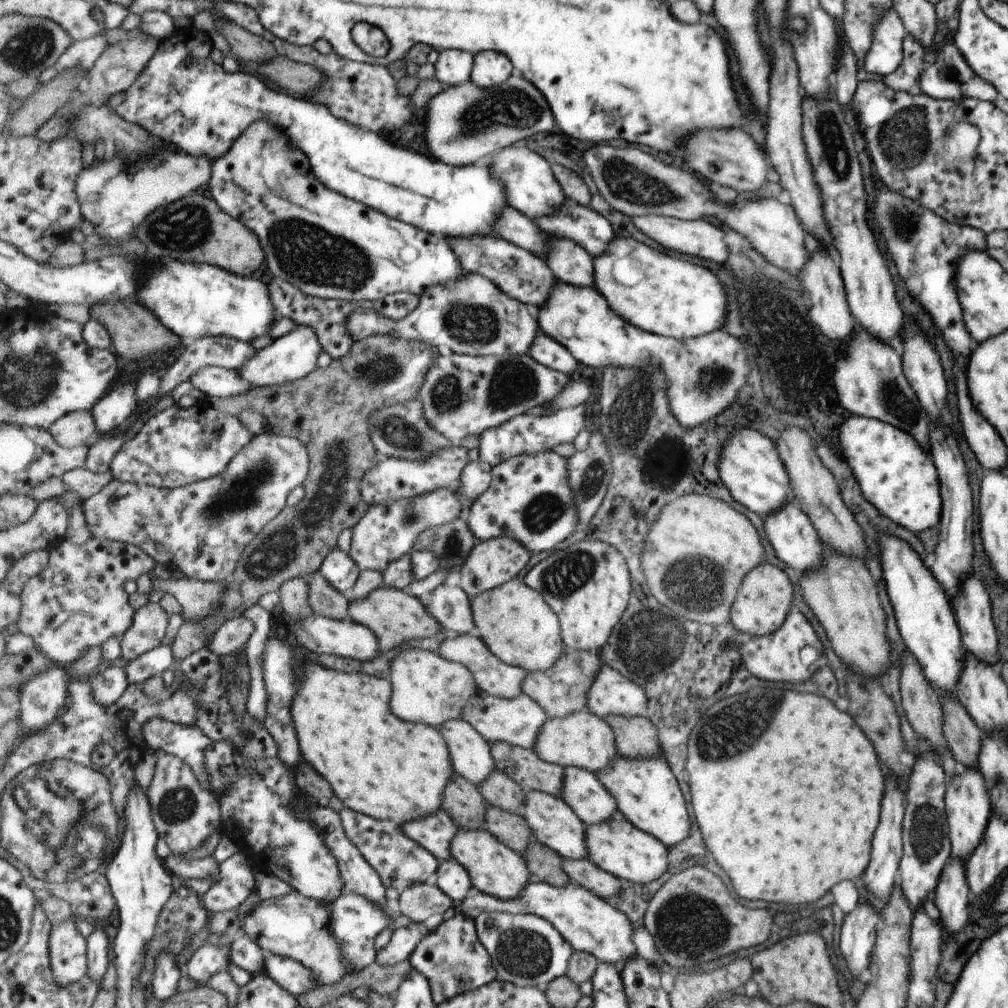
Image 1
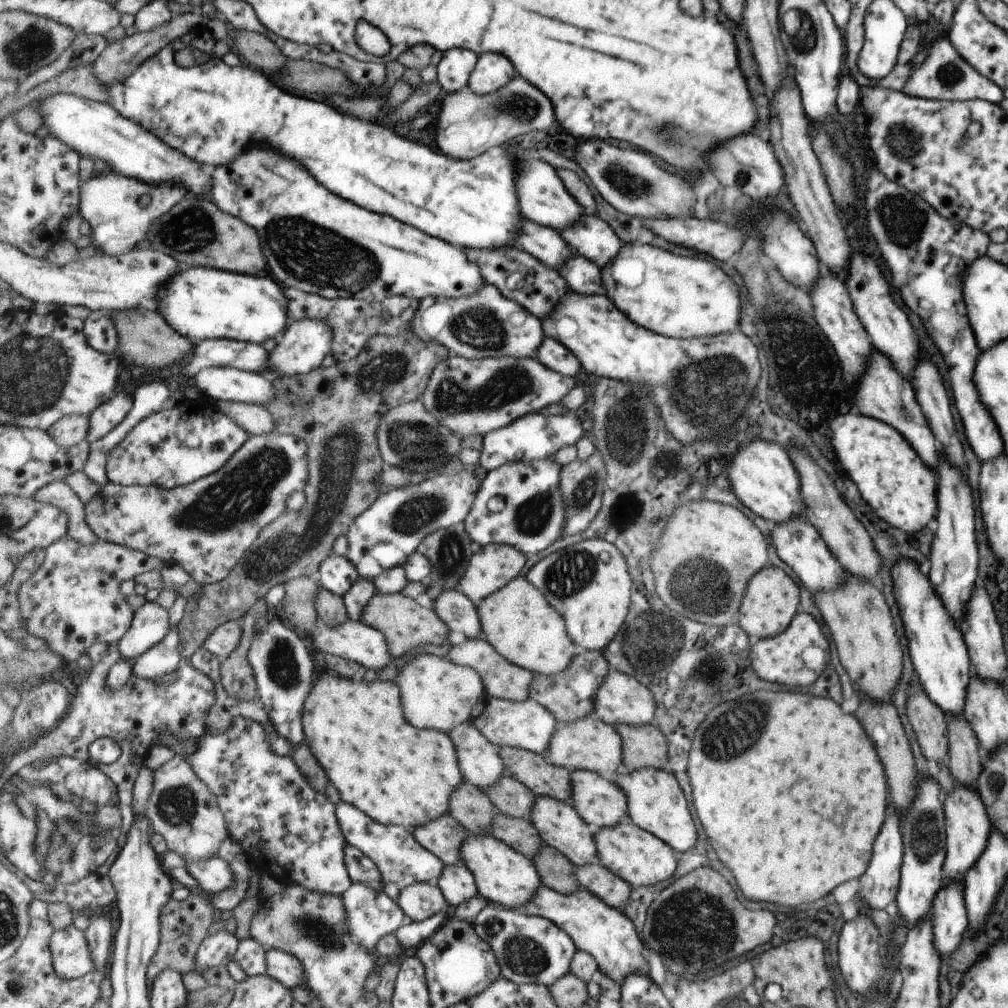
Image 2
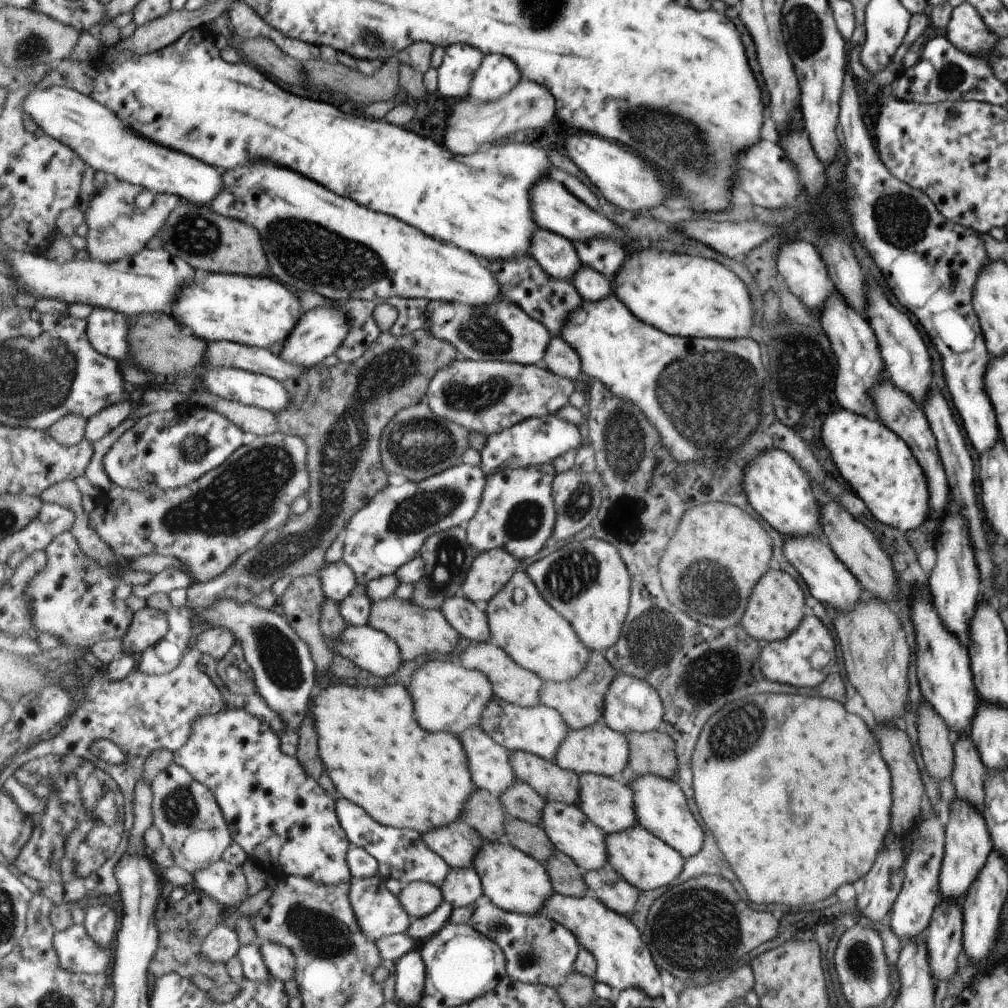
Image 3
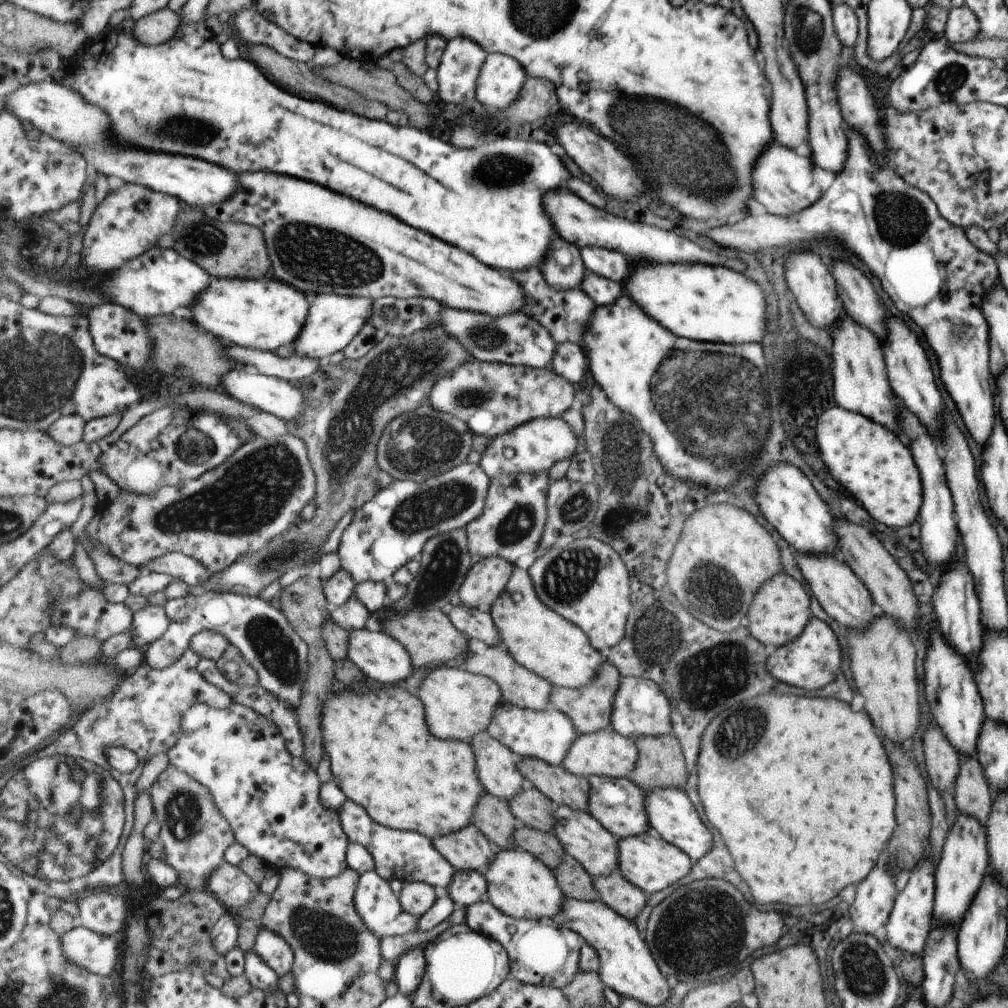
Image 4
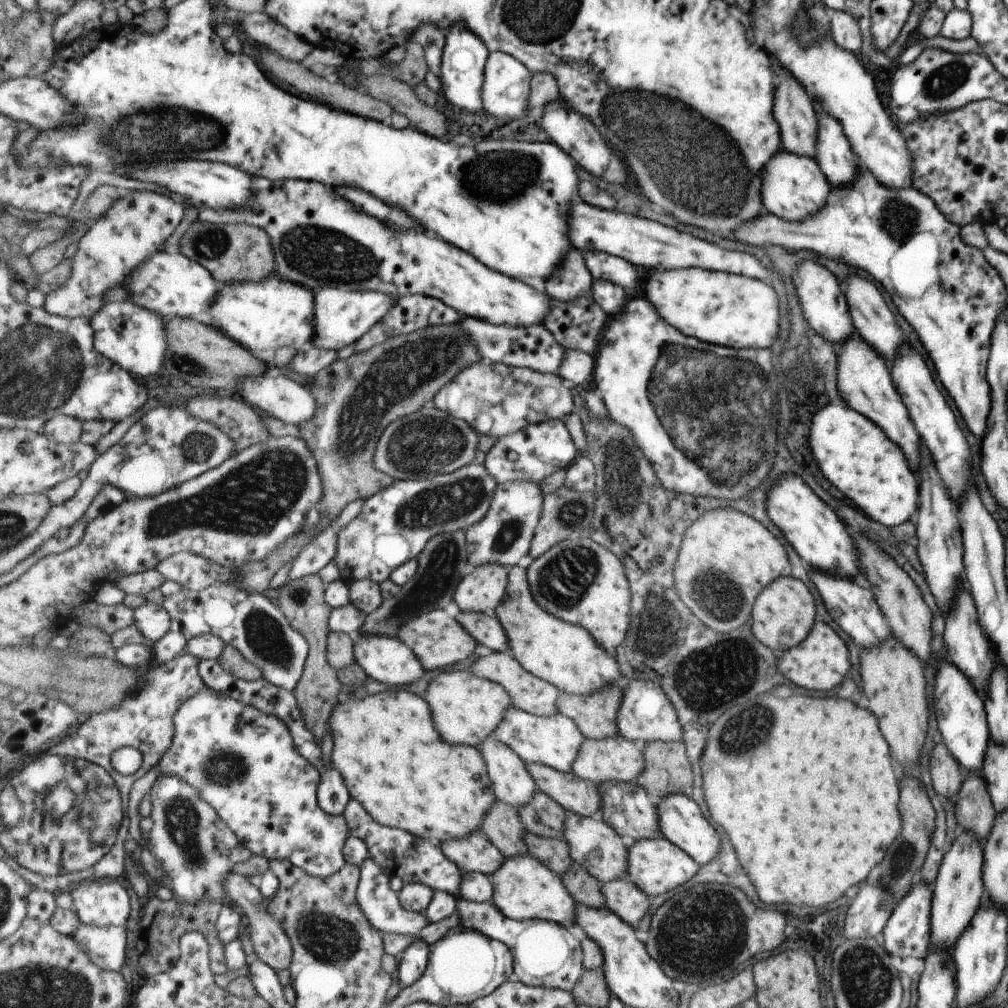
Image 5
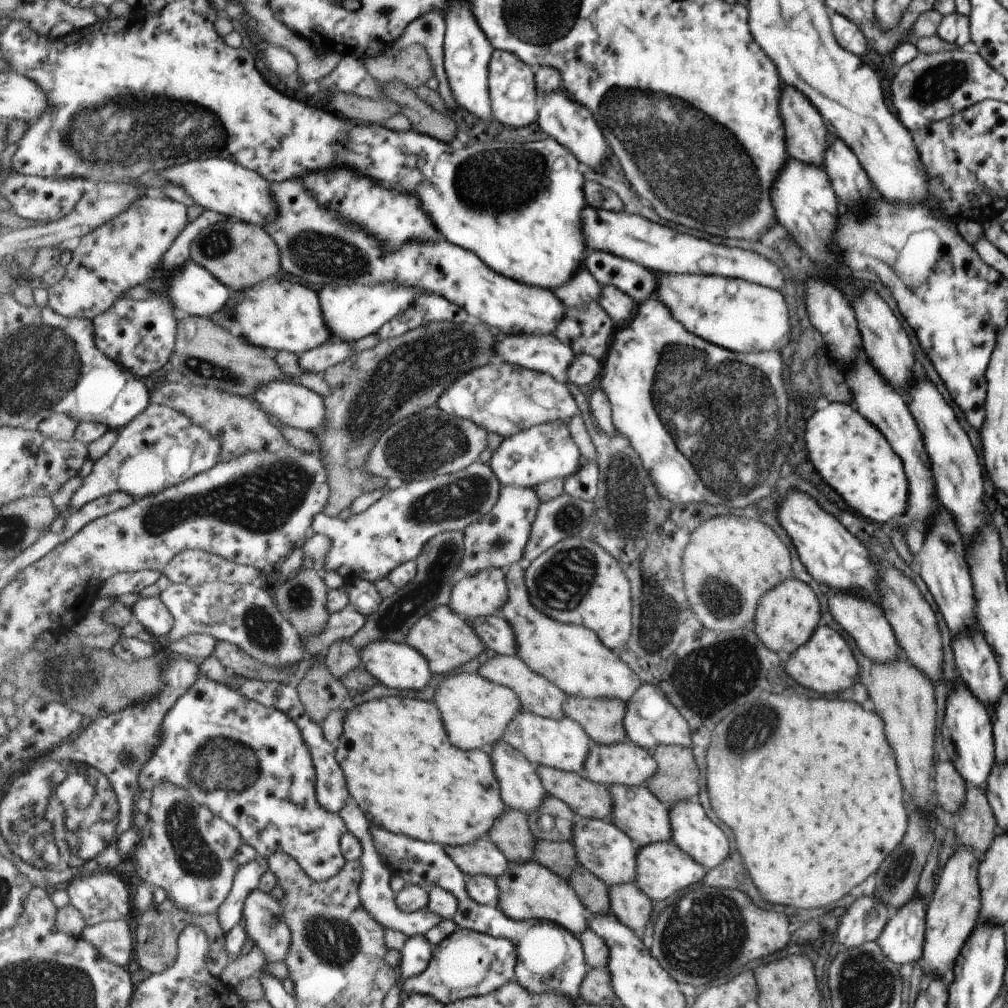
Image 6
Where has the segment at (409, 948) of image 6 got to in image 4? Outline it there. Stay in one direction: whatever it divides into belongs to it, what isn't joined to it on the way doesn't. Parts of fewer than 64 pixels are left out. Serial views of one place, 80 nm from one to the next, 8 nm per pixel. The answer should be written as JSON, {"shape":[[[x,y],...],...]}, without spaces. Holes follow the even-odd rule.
{"shape":[[[422,947],[408,951],[398,962],[395,963],[393,978],[399,986],[402,994],[413,994],[420,988],[428,970],[428,961]]]}

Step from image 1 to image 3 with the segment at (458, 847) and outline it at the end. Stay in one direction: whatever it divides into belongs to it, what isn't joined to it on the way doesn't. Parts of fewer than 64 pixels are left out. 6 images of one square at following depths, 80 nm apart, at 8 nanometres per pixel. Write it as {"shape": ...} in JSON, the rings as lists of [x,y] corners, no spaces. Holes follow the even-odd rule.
{"shape":[[[506,841],[489,842],[477,852],[477,862],[473,867],[483,882],[485,899],[488,899],[501,910],[523,914],[523,916],[539,916],[545,904],[550,904],[551,899],[557,894],[553,888],[553,878],[547,872],[547,866],[541,864]]]}

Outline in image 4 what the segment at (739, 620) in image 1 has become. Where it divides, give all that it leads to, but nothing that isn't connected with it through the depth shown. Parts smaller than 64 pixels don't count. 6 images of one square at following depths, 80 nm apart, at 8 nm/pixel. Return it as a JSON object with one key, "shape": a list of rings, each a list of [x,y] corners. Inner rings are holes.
{"shape":[[[779,572],[769,579],[757,592],[748,608],[748,614],[743,625],[752,634],[753,639],[769,649],[792,643],[809,620],[809,596],[803,586],[795,578],[784,572]]]}

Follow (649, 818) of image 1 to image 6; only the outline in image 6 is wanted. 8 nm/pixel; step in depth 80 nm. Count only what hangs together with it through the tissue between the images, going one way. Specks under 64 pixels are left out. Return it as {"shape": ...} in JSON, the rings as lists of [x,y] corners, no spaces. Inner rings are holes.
{"shape":[[[687,800],[669,808],[672,820],[670,841],[673,845],[699,862],[705,870],[713,869],[727,858],[725,834],[707,818],[697,802]]]}

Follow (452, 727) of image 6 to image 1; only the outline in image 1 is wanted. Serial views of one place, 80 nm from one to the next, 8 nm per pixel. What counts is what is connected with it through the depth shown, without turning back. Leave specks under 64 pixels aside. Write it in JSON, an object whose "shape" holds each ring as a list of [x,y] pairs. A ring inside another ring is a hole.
{"shape":[[[402,650],[390,663],[386,675],[392,682],[391,708],[401,720],[439,728],[451,719],[461,719],[464,706],[479,688],[473,673],[463,663],[447,660],[437,651]]]}

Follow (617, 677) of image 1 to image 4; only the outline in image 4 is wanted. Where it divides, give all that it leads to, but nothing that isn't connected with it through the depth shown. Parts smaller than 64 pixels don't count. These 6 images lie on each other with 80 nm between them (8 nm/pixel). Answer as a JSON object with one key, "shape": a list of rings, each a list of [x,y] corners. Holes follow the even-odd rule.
{"shape":[[[622,678],[620,691],[617,692],[616,710],[613,712],[612,728],[622,736],[641,738],[641,736],[672,735],[672,706],[664,696],[660,686],[645,678]]]}

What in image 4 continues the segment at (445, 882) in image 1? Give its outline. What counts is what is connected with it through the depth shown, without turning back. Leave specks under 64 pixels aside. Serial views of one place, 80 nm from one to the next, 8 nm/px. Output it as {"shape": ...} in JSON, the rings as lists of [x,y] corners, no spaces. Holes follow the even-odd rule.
{"shape":[[[475,870],[457,871],[454,883],[447,890],[456,905],[462,907],[469,907],[490,898],[487,878]]]}

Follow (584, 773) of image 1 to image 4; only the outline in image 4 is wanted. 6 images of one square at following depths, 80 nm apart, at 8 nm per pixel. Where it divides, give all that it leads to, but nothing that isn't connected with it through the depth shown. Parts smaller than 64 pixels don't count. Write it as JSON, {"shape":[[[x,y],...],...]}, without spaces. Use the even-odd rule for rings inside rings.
{"shape":[[[591,776],[588,780],[592,785],[592,803],[589,804],[589,812],[604,825],[604,828],[620,839],[639,836],[650,830],[646,797],[639,785],[632,782],[629,777],[614,779]]]}

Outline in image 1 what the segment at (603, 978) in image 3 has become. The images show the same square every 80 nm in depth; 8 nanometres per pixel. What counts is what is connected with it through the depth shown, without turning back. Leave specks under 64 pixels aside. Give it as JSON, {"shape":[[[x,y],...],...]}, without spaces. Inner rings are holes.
{"shape":[[[532,879],[515,900],[501,900],[501,897],[485,894],[477,887],[469,889],[467,899],[462,902],[461,913],[476,920],[483,912],[494,911],[544,917],[568,938],[573,949],[593,954],[601,963],[607,962],[622,968],[627,960],[637,958],[637,948],[631,940],[631,934],[635,929],[631,926],[629,918],[608,900],[579,883],[569,882],[558,887]]]}

